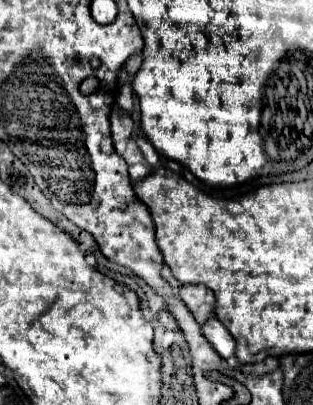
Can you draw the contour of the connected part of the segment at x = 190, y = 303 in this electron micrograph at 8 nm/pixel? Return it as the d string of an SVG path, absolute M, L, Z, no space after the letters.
M186 284L180 288L180 298L188 306L188 310L194 314L198 324L204 324L208 318L216 316L216 298L212 290L204 286Z

